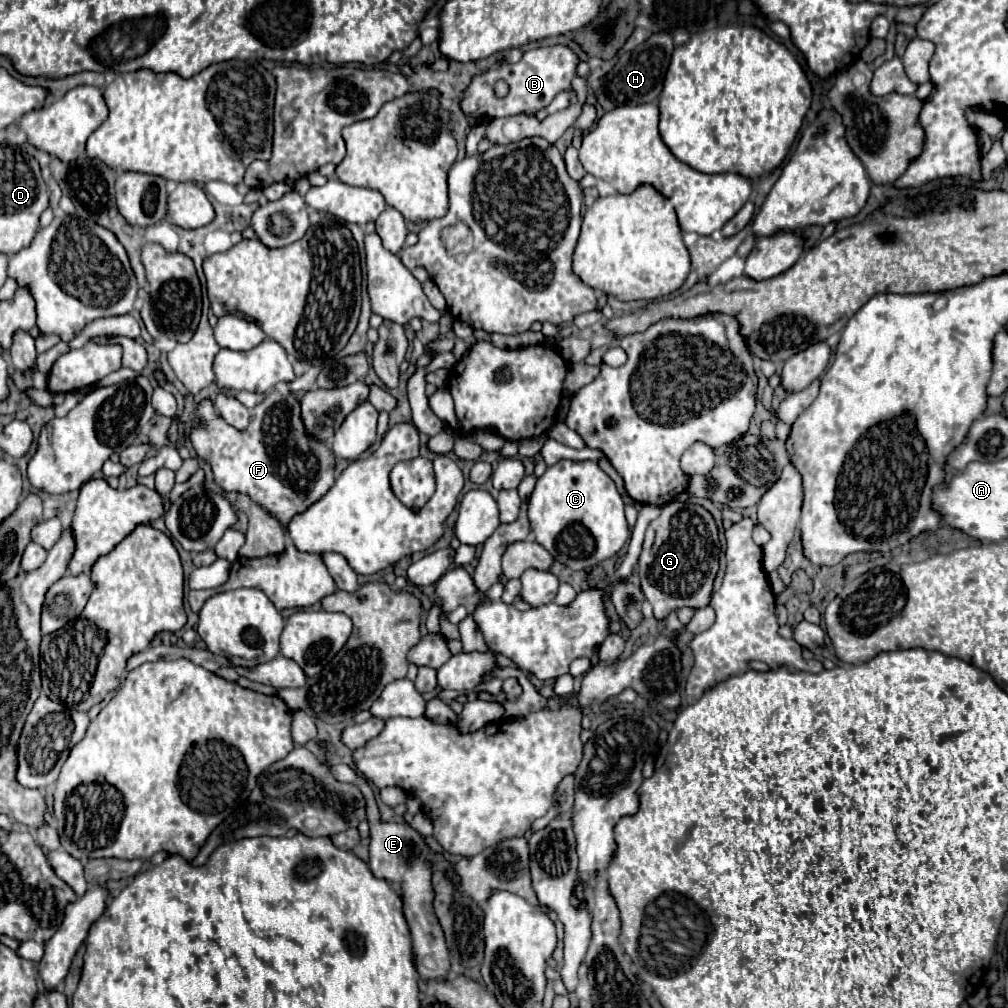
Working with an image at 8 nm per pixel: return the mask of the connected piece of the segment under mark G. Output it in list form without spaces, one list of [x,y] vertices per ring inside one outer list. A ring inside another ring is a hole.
[[[671,502],[663,506],[661,514],[647,528],[639,558],[641,588],[653,606],[653,616],[665,620],[669,612],[683,606],[693,610],[709,606],[713,580],[719,572],[719,554],[721,542],[717,524],[703,506],[693,502]]]

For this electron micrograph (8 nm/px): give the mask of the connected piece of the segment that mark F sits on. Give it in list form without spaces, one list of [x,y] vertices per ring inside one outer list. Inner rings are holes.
[[[279,392],[267,394],[265,400],[251,410],[249,426],[243,432],[229,426],[215,412],[215,406],[211,400],[201,400],[199,406],[191,412],[189,440],[197,456],[211,466],[213,478],[223,492],[247,494],[265,512],[275,516],[283,528],[287,528],[287,524],[295,514],[305,512],[311,504],[321,500],[335,482],[335,454],[327,442],[317,440],[315,436],[305,432],[305,424],[301,418],[301,404],[293,394],[279,394]]]

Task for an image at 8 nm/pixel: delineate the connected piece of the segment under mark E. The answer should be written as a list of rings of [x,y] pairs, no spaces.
[[[337,764],[331,768],[331,774],[343,782],[351,782],[355,784],[365,800],[367,800],[367,820],[371,826],[371,844],[369,844],[369,868],[375,876],[381,876],[385,880],[391,880],[393,884],[401,886],[401,900],[403,900],[403,914],[405,920],[409,924],[411,930],[411,940],[413,940],[413,962],[417,972],[427,980],[427,978],[445,978],[445,974],[449,972],[449,952],[445,946],[445,938],[443,938],[443,930],[439,926],[439,920],[435,916],[433,910],[433,898],[435,898],[435,890],[433,890],[433,870],[429,864],[429,856],[431,856],[431,846],[425,842],[425,838],[411,828],[409,824],[391,824],[391,822],[383,822],[379,816],[379,808],[373,796],[373,790],[369,786],[369,782],[355,772],[353,768],[345,766],[345,764]]]

